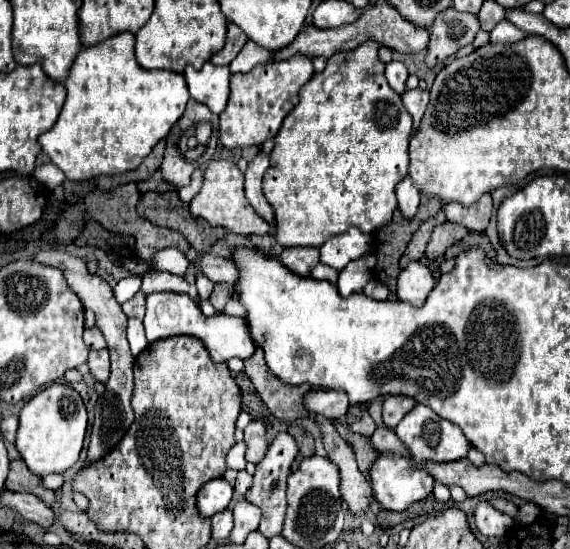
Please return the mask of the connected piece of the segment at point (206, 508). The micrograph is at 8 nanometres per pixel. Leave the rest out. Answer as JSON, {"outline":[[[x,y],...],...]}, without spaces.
{"outline":[[[214,479],[210,483],[206,483],[204,487],[200,487],[198,497],[196,497],[196,505],[202,517],[212,517],[214,513],[226,509],[230,505],[234,489],[228,485],[226,479]]]}

